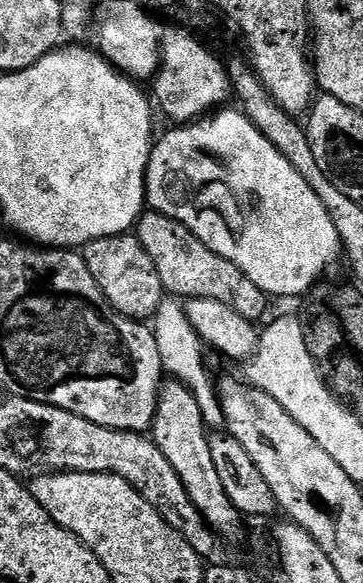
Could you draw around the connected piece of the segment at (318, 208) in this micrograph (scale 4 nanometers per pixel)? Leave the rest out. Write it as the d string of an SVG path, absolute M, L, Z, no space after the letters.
M229 108L173 127L154 142L143 182L146 204L150 210L183 223L203 244L235 263L266 296L304 296L324 278L327 269L340 262L343 250L338 231L322 200L290 161L244 113Z

